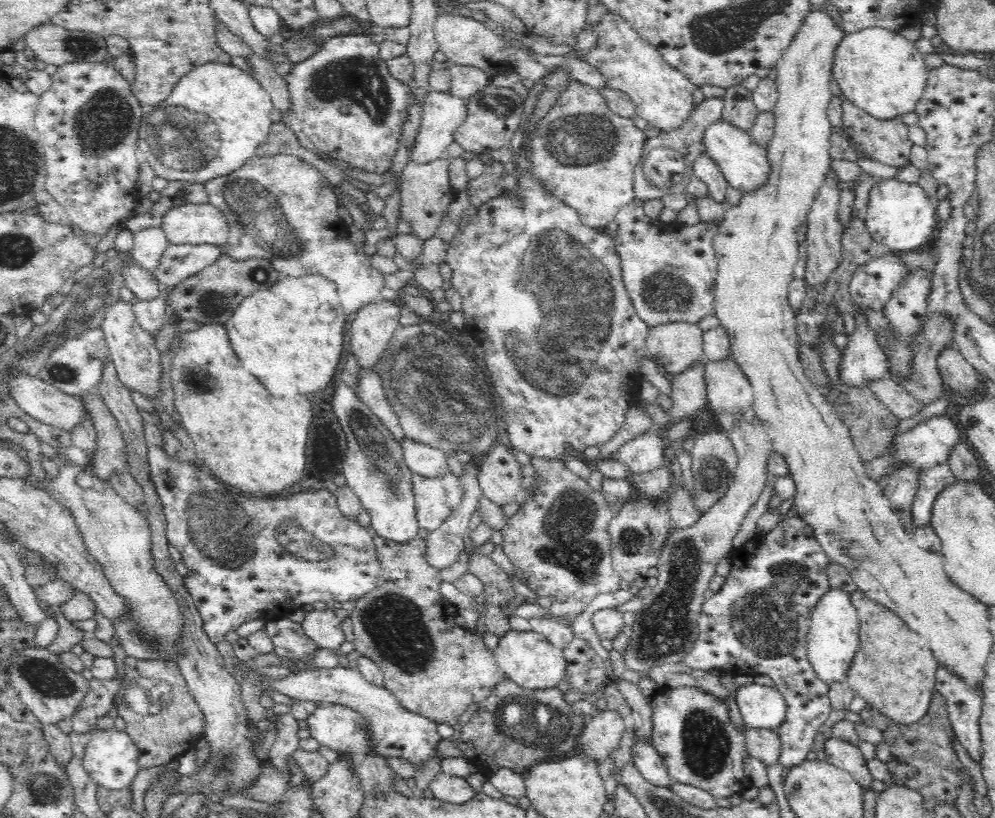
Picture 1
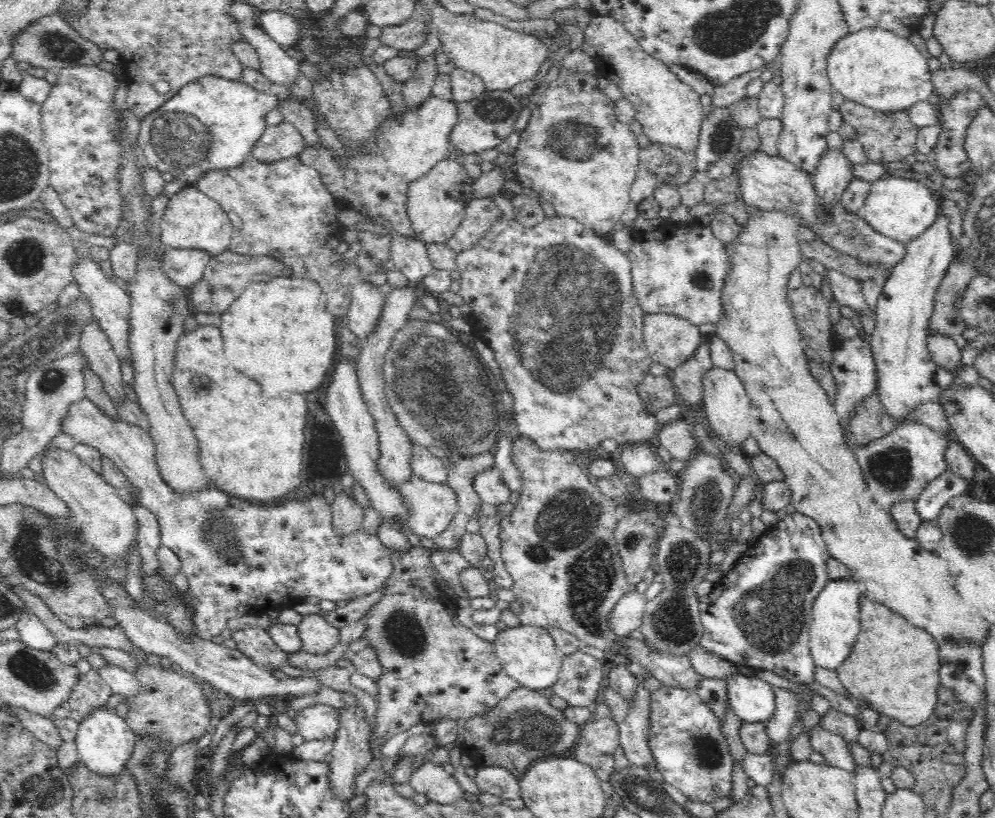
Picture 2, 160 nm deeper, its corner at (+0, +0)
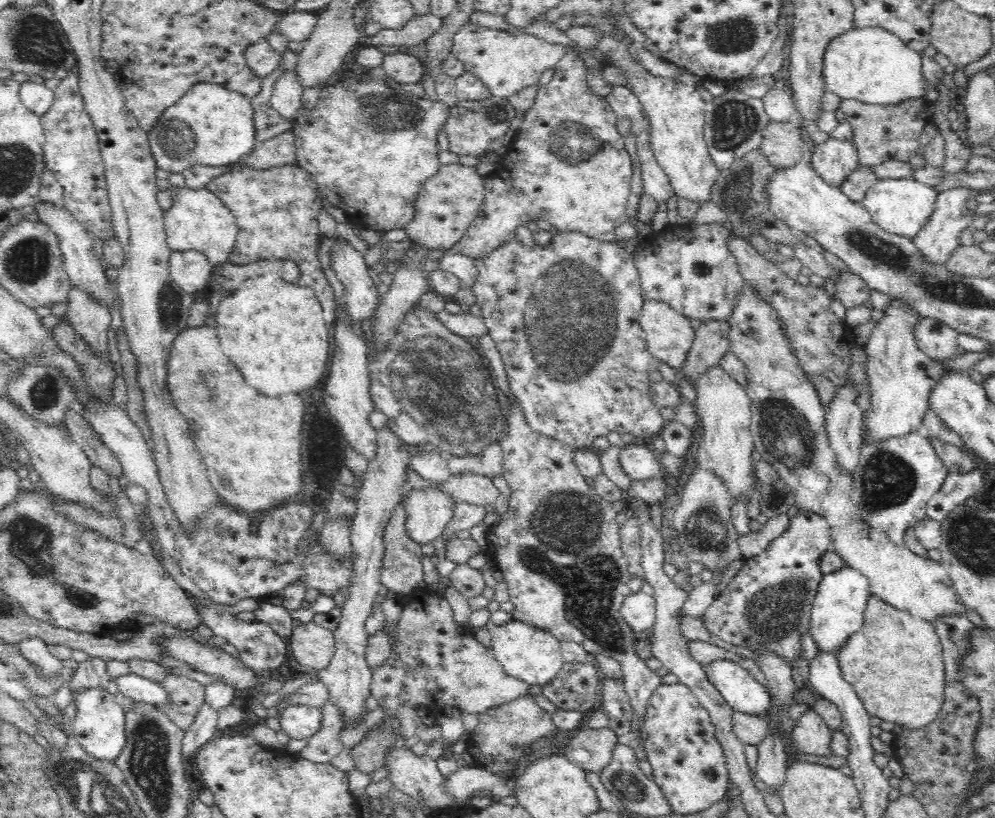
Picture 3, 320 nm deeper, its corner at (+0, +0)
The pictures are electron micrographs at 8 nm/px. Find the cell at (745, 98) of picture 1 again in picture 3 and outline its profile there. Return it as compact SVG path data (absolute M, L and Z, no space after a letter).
M761 149L751 150L738 159L726 172L718 175L718 180L712 188L712 202L724 214L730 224L732 238L743 238L751 244L751 237L760 235L761 215L770 210L770 195L768 182L775 172L774 166L766 158Z

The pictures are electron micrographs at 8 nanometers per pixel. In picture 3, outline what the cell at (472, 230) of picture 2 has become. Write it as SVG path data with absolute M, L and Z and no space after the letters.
M568 51L555 66L554 71L553 79L546 86L539 89L532 108L524 113L522 124L520 124L518 130L516 130L512 141L508 146L508 152L499 158L499 163L497 164L495 171L485 177L486 200L484 200L484 204L481 207L481 212L479 213L478 218L476 218L473 226L470 228L468 234L450 250L451 252L454 252L455 254L464 254L474 260L484 260L484 258L490 256L494 250L502 248L504 244L516 242L516 231L521 225L528 228L529 223L535 223L538 219L550 223L552 227L558 230L558 233L580 232L581 234L586 234L589 238L600 240L615 239L614 233L616 223L619 218L625 214L629 197L631 196L630 181L633 170L630 156L624 147L625 137L618 133L618 129L616 129L616 113L612 111L610 103L606 99L594 97L592 91L588 89L588 85L586 85L586 81L584 81L584 78L586 78L586 65L584 65L584 61L580 59L576 52Z

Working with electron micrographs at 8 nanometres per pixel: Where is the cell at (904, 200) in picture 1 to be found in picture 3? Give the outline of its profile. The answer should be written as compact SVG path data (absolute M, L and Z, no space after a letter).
M913 178L880 179L868 190L861 204L880 229L891 234L914 238L930 221L938 196L939 193L934 187L917 182Z

